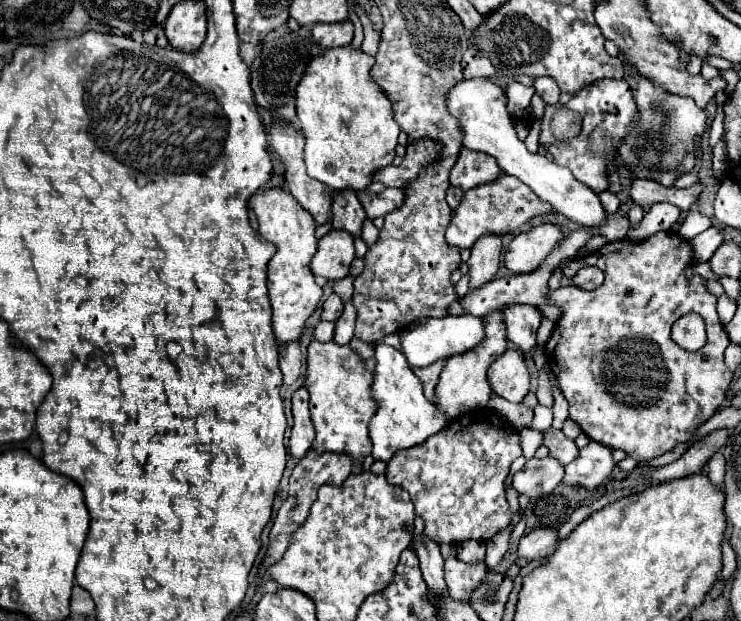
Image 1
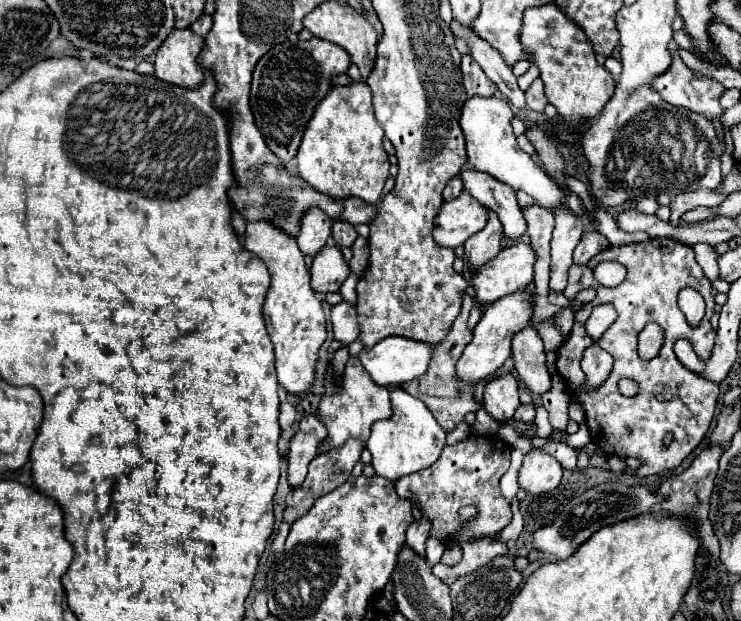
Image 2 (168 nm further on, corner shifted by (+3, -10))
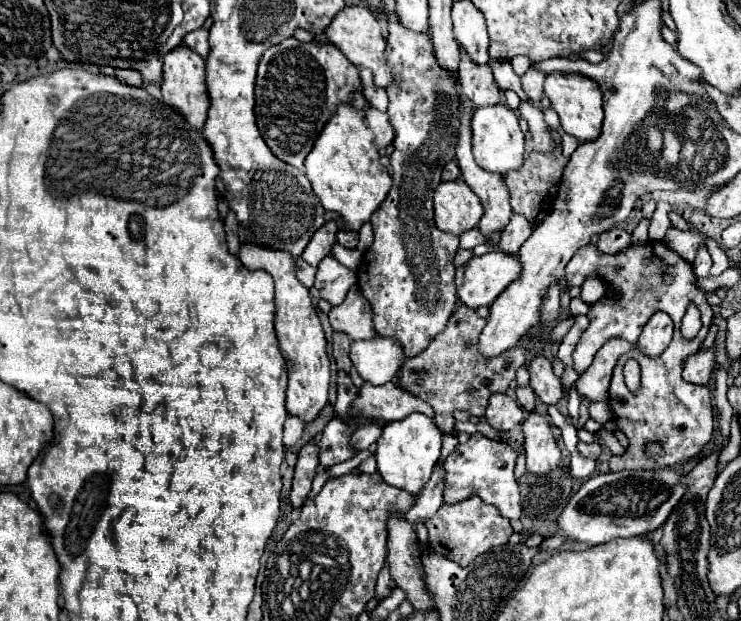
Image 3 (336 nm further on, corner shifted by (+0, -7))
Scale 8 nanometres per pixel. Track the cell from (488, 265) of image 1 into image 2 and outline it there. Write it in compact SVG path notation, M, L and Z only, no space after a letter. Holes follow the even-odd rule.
M493 211L489 213L489 221L483 227L483 231L477 231L471 239L465 243L465 253L471 261L471 271L493 259L501 251L501 237L503 237L503 227L499 223L499 217Z

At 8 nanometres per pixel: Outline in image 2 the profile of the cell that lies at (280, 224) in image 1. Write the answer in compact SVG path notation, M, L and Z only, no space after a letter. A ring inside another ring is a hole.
M267 221L247 223L243 247L257 255L271 273L271 287L265 299L265 325L275 347L275 369L279 385L291 395L311 393L315 381L315 365L319 359L319 349L327 339L325 313L321 301L309 285L309 271L305 267L305 257L297 247L297 241L275 229Z

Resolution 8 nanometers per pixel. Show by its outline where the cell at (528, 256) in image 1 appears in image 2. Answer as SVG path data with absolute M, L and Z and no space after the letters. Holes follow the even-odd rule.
M517 241L515 245L501 249L491 261L487 261L483 267L479 267L471 273L471 285L475 289L475 295L473 295L475 301L479 301L481 305L491 305L493 301L531 285L535 259L537 259L535 251L531 249L531 245L527 245L523 241Z

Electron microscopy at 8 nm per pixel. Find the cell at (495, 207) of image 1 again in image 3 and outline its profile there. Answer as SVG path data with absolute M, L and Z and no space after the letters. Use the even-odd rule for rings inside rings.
M464 180L442 182L434 194L434 220L438 230L454 236L478 226L484 210Z

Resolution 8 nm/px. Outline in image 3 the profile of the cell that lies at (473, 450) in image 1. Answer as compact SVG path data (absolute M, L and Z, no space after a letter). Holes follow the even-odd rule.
M480 432L472 434L464 444L458 444L454 452L446 458L446 482L444 482L444 504L456 504L468 500L470 496L480 496L484 502L496 506L500 514L508 520L518 520L522 514L520 490L514 478L514 464L518 452L498 440L490 440Z

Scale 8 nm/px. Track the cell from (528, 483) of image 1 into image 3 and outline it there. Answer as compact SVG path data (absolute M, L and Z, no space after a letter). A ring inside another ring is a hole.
M530 414L524 420L524 452L526 452L526 470L536 476L546 476L560 466L560 448L550 430L550 424L538 416Z

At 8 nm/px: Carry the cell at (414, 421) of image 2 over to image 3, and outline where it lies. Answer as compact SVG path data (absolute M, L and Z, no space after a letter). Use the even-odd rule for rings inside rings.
M414 412L406 416L404 420L388 422L382 426L382 436L378 438L378 450L376 450L376 462L378 472L386 480L386 484L392 484L396 488L402 488L406 492L418 494L426 480L432 474L434 464L440 458L442 448L442 432L438 432L438 426L434 420L422 412Z

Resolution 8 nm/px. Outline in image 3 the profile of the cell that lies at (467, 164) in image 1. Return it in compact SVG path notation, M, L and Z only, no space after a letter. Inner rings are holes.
M514 212L510 224L502 230L500 250L504 250L506 254L518 254L520 246L528 240L530 234L532 234L532 224L526 220L526 216Z

